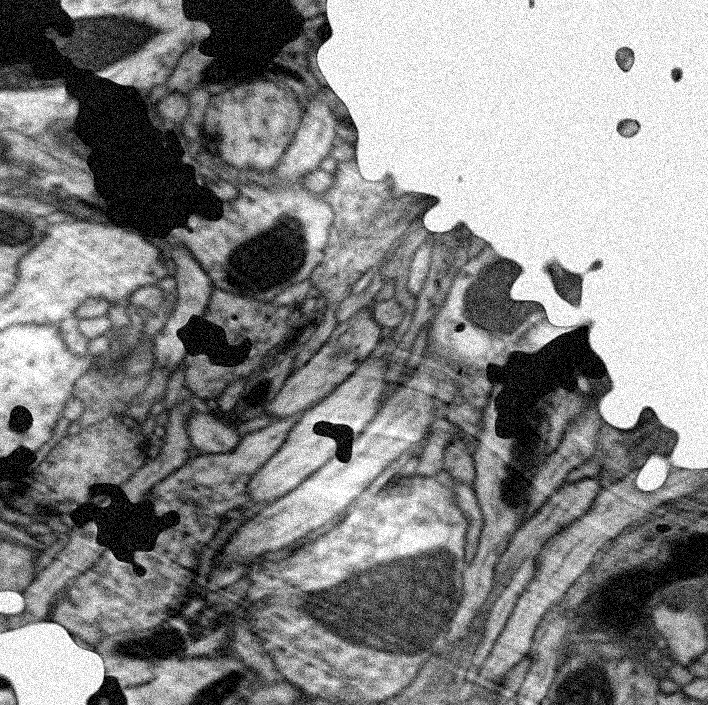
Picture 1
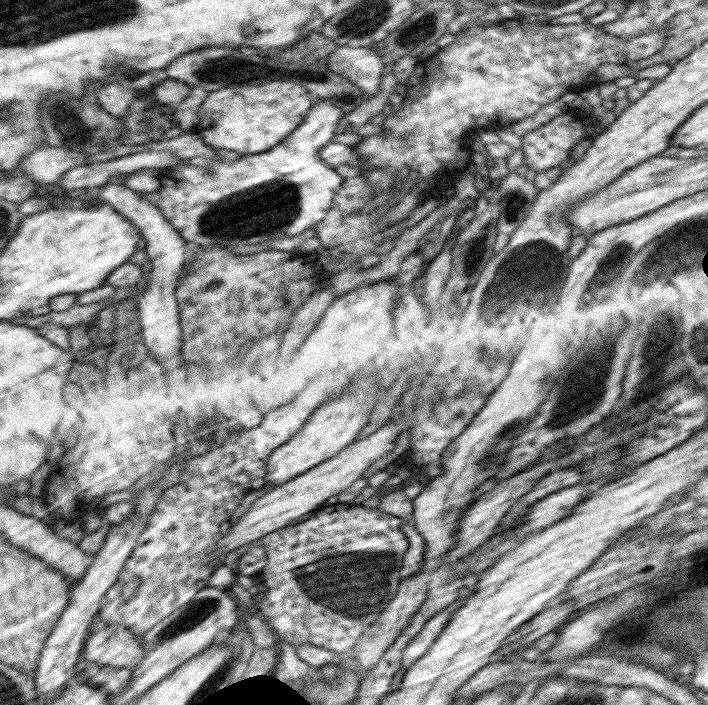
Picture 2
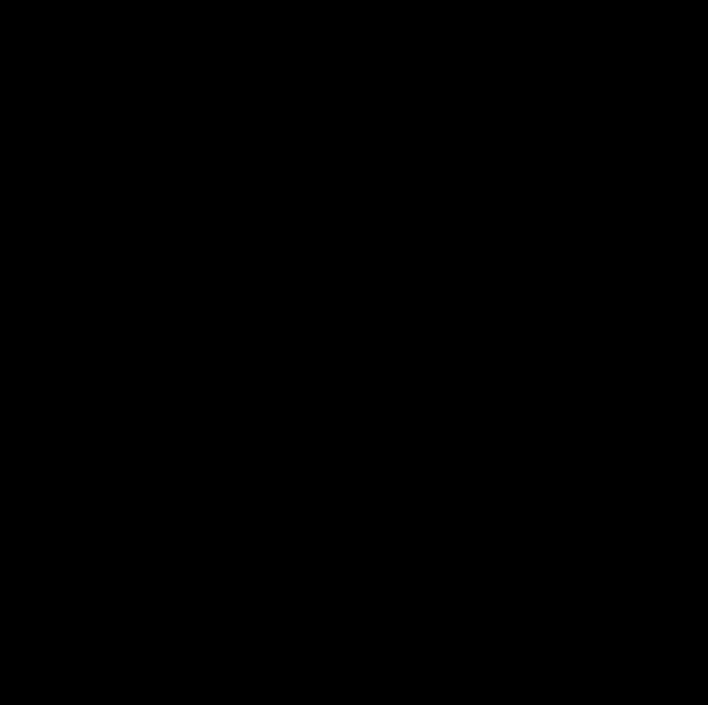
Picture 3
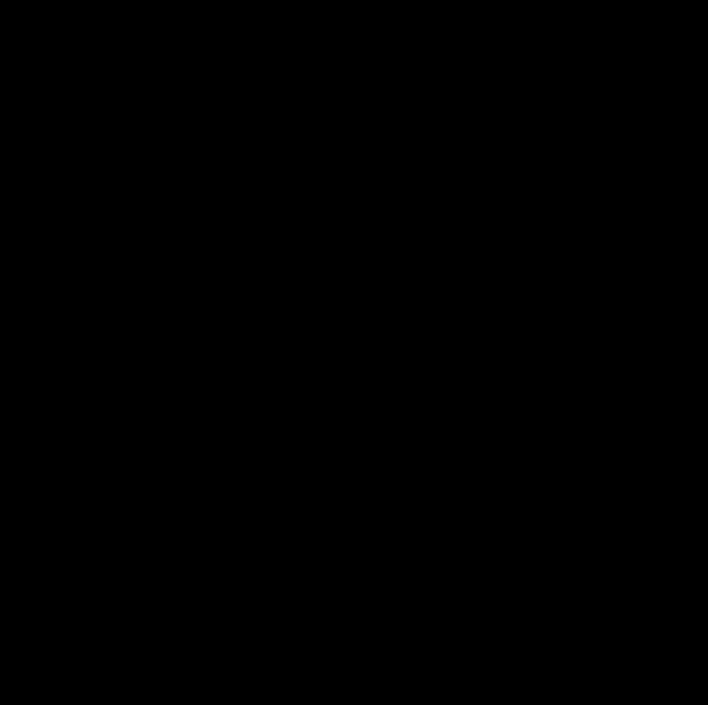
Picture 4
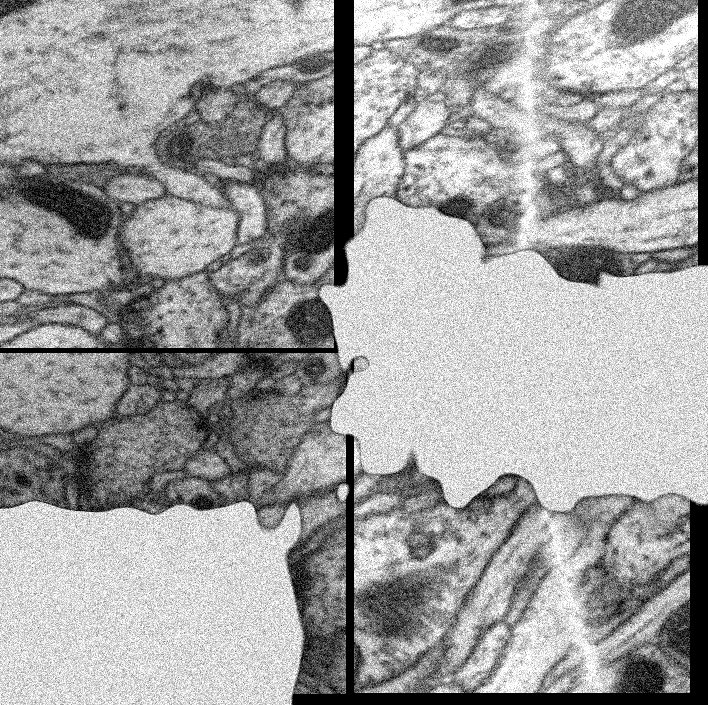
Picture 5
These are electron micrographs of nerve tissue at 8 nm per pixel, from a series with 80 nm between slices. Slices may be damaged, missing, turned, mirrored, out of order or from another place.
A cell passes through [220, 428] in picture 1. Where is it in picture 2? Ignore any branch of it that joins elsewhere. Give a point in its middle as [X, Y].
[159, 312]

